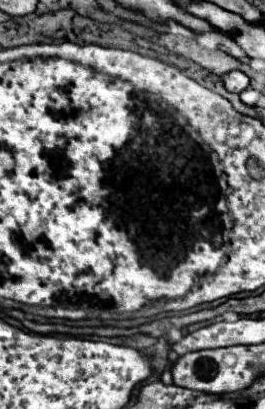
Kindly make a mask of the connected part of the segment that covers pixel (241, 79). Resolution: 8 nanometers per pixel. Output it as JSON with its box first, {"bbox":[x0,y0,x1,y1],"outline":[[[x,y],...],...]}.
{"bbox":[223,70,249,92],"outline":[[[233,70],[229,74],[223,76],[223,82],[225,82],[225,88],[229,88],[229,92],[241,92],[245,88],[249,88],[249,76],[243,74],[241,70]]]}

